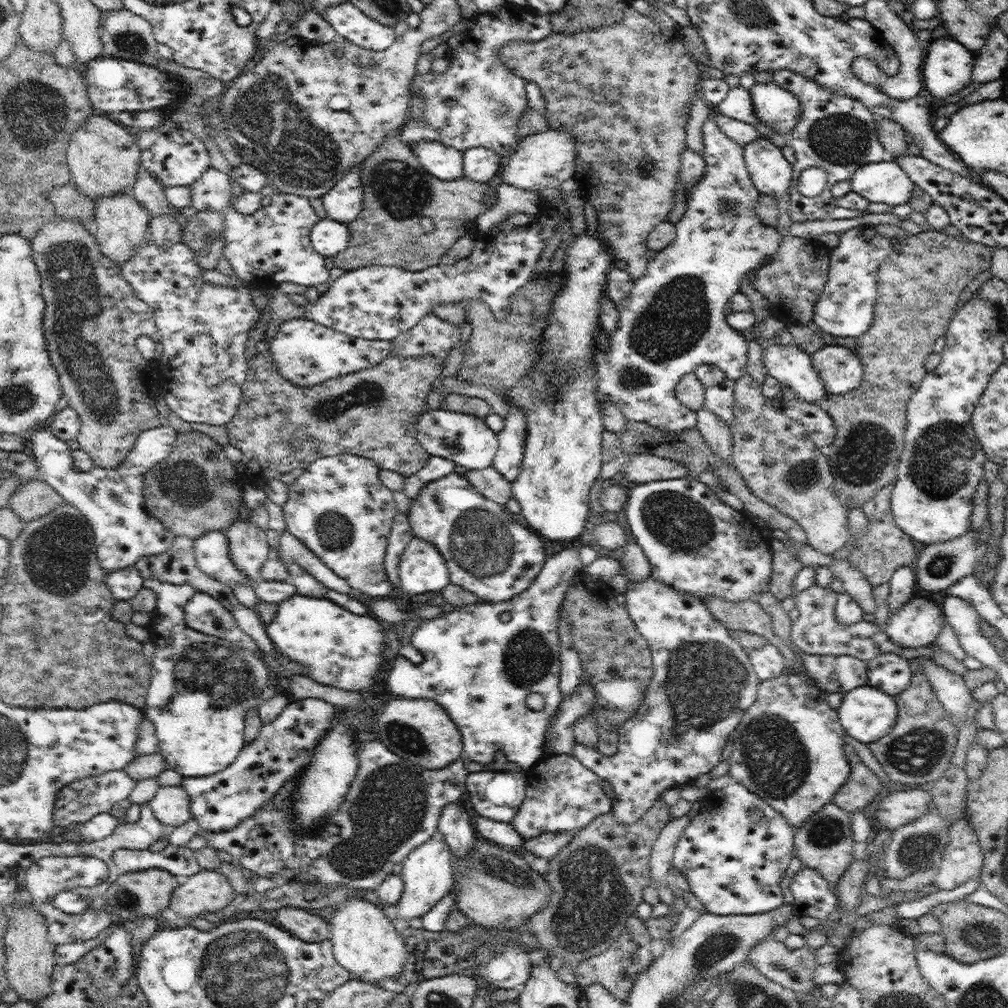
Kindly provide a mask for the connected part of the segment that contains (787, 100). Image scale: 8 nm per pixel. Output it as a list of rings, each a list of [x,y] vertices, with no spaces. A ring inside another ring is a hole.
[[[774,81],[754,83],[749,91],[760,124],[786,136],[796,129],[801,119],[801,102],[795,94],[781,89]]]

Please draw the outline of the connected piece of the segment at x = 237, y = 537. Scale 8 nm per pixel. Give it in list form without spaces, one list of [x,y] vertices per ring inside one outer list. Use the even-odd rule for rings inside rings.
[[[236,519],[225,531],[229,542],[232,562],[245,574],[257,582],[261,580],[262,565],[273,555],[270,550],[266,530],[250,519]]]

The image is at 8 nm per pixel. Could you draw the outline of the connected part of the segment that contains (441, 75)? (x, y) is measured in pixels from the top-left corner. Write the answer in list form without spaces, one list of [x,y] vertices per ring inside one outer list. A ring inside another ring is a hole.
[[[506,2],[503,7],[498,7],[491,13],[479,13],[472,19],[471,28],[461,33],[461,47],[453,51],[451,48],[446,56],[450,58],[450,64],[445,70],[430,70],[423,75],[415,75],[411,82],[411,92],[421,92],[425,96],[425,105],[422,116],[419,119],[409,118],[408,122],[400,130],[401,139],[412,148],[420,141],[436,141],[453,146],[456,150],[464,152],[474,146],[483,146],[493,150],[502,160],[513,152],[516,152],[518,138],[516,129],[520,117],[529,108],[526,100],[526,81],[514,74],[499,59],[499,52],[510,41],[544,40],[553,33],[550,15],[541,15],[532,8],[521,7],[514,3]]]

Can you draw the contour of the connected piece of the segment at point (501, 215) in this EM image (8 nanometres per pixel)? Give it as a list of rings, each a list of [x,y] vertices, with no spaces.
[[[505,182],[499,184],[496,194],[498,200],[496,205],[486,209],[484,214],[477,216],[477,227],[486,232],[489,228],[500,224],[509,214],[525,212],[535,215],[538,212],[539,204],[542,204],[540,195],[533,190],[524,190],[510,186]]]

